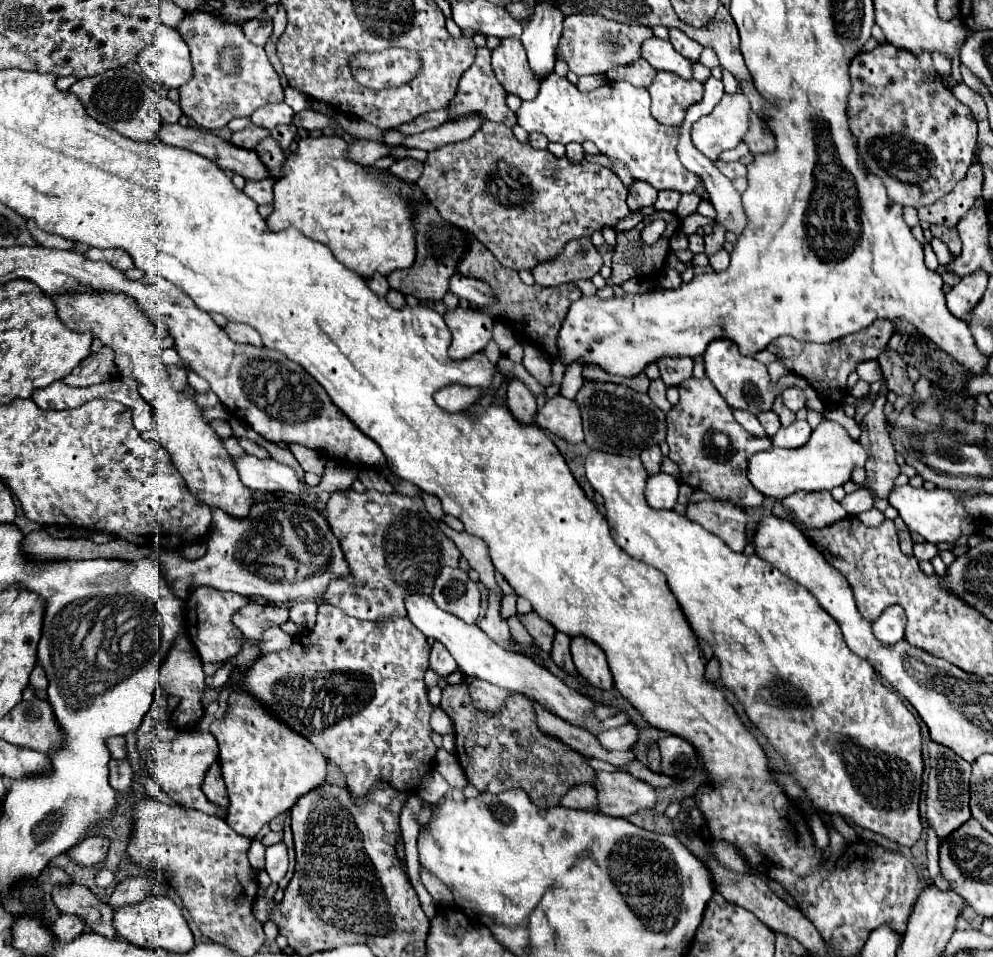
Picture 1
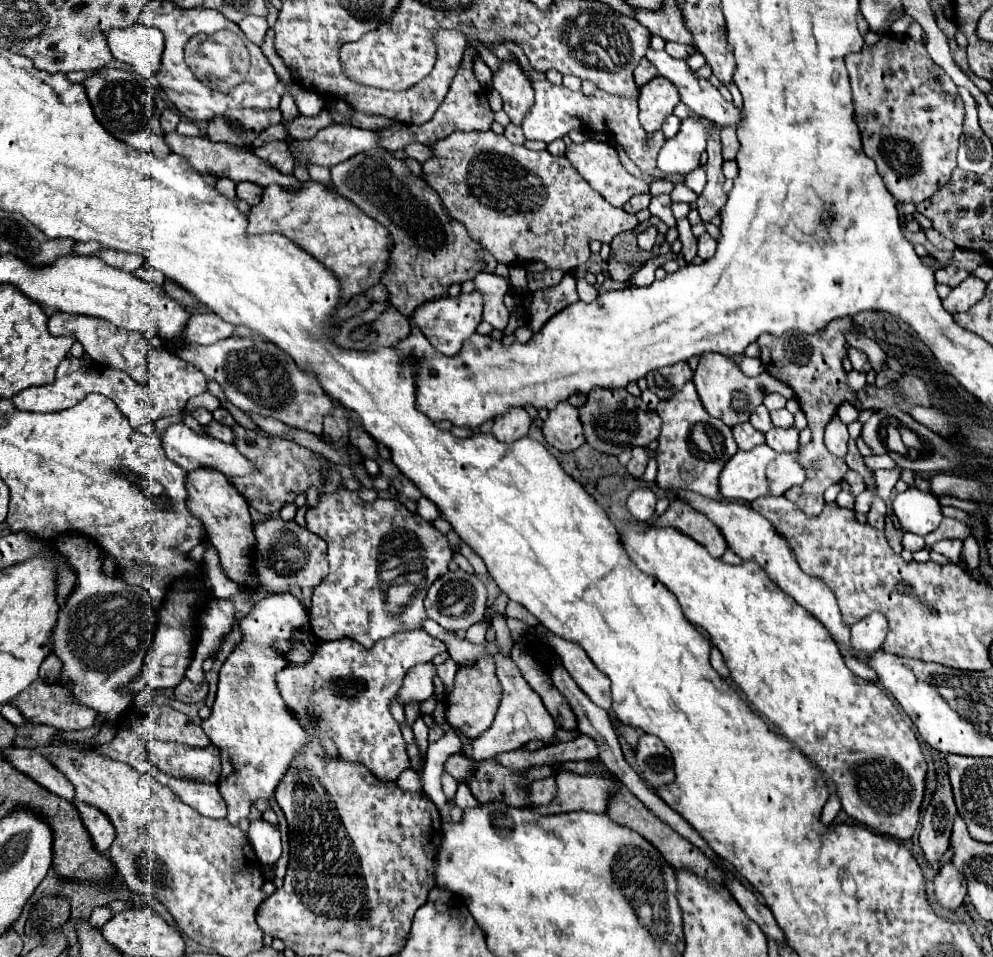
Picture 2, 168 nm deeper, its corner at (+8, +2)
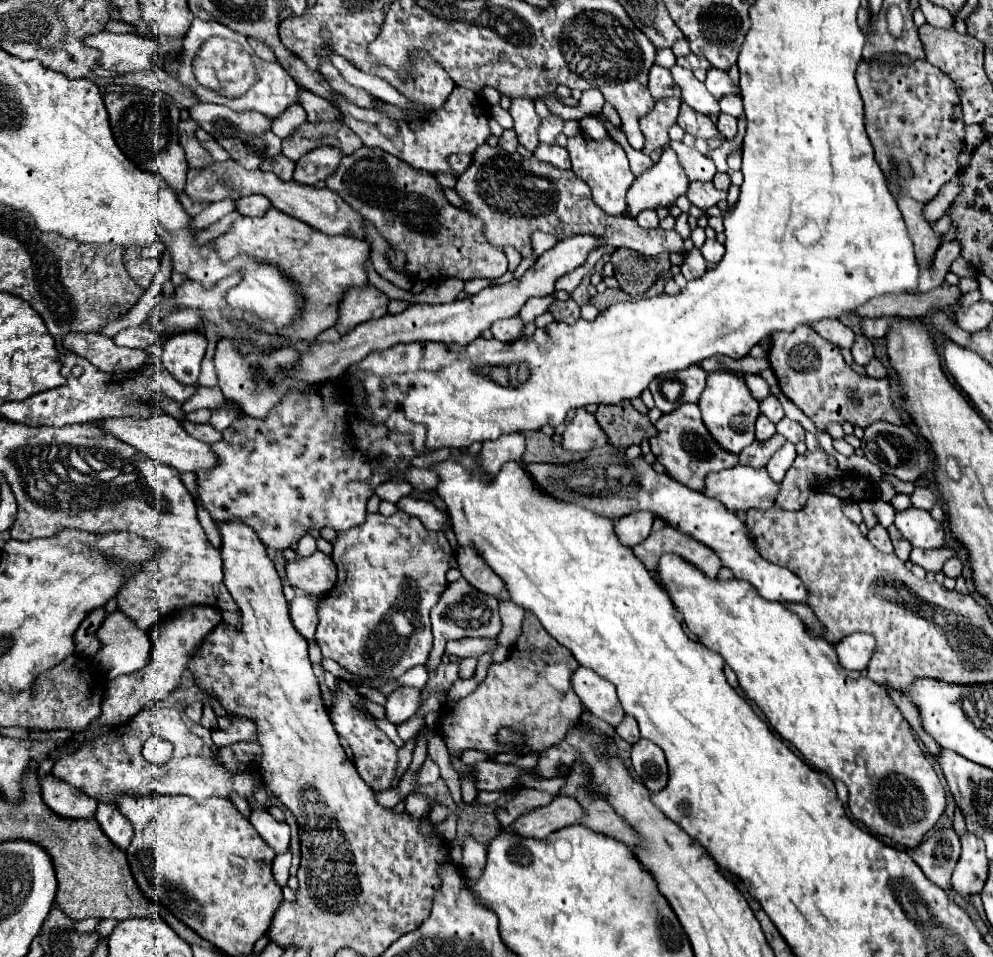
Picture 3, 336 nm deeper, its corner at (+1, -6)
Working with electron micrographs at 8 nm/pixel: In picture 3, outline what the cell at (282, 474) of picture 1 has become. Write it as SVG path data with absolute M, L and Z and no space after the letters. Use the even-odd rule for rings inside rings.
M167 414L153 416L151 420L103 420L103 428L113 434L115 438L135 446L139 452L145 452L147 456L161 460L163 464L175 468L177 472L197 472L197 470L211 470L219 466L219 460L211 446L207 442L201 442L187 434L187 430L181 426L179 420Z

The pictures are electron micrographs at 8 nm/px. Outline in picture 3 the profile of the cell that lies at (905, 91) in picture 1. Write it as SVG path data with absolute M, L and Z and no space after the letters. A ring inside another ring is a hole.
M881 54L879 60L861 60L857 68L857 86L865 104L865 128L875 148L875 160L881 166L887 184L895 180L901 196L927 204L959 172L957 160L965 142L961 100L951 78L939 68L931 66L927 60L911 60L907 54L895 58L897 62L891 60L891 54Z

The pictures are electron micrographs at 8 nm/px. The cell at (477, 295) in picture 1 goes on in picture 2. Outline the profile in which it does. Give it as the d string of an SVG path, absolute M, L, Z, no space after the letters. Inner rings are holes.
M478 274L476 290L484 294L484 320L498 330L504 330L510 312L504 306L504 294L508 292L508 280L496 274Z

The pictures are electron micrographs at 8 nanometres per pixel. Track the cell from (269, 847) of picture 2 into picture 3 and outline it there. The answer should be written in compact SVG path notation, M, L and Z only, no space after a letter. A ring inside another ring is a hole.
M253 810L249 822L255 826L265 844L275 852L275 856L289 850L289 826L285 822L277 822L265 810Z

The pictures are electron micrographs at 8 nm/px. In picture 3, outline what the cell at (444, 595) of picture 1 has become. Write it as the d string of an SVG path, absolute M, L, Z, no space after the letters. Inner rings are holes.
M459 578L457 582L449 584L443 592L437 606L431 610L431 624L433 624L433 650L429 654L429 668L439 666L439 660L445 650L447 640L459 640L459 638L495 638L501 630L499 620L499 600L495 596L489 596L485 592L479 592L471 584L467 584L465 578Z

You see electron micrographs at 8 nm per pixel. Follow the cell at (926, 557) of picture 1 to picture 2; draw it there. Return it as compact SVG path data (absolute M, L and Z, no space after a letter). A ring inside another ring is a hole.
M904 534L902 546L904 546L904 550L910 550L910 552L922 550L924 548L924 538L922 536L916 536L916 534Z

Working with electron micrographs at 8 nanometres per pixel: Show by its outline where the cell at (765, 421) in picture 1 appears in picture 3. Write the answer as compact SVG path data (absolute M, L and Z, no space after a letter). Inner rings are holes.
M761 414L759 418L757 418L757 424L755 424L755 436L757 436L757 440L767 440L767 438L771 438L775 434L775 424L765 416L765 414Z

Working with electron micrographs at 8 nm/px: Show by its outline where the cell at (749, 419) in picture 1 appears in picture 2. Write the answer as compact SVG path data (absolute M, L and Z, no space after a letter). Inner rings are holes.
M750 422L738 424L738 426L732 430L732 434L734 434L734 440L736 440L736 444L738 444L740 450L750 450L750 448L754 448L754 446L764 444L764 434L758 432L758 430L754 430Z

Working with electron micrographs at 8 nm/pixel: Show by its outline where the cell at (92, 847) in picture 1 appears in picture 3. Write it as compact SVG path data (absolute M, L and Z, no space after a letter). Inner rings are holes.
M99 802L97 812L95 812L95 820L99 822L101 830L105 832L105 836L121 850L125 850L131 842L131 824L129 820L113 806L107 802Z

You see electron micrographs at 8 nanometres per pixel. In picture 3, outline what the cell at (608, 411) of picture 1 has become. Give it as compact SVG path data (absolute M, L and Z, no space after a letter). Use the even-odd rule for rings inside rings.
M629 402L625 404L599 404L597 422L607 434L609 444L617 450L627 450L633 444L651 440L657 436L655 424L651 424L647 414L637 412Z

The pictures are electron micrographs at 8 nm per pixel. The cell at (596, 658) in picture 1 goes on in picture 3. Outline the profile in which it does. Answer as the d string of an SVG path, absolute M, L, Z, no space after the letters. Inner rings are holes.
M579 666L573 672L571 678L573 690L575 694L581 698L583 706L597 718L603 718L605 722L609 722L611 726L617 726L623 720L623 708L621 702L617 698L615 686L611 682L607 682L605 678L601 678L599 674L595 674L589 668Z

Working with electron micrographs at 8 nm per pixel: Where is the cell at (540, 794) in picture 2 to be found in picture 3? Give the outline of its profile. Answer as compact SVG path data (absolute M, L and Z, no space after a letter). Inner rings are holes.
M521 788L521 790L515 794L515 798L513 798L505 808L501 808L501 810L497 812L497 818L499 818L499 822L501 822L503 826L509 826L509 824L513 824L519 816L523 816L523 814L527 814L527 812L539 808L539 806L545 806L545 804L549 804L551 800L553 800L553 796L547 794L547 792L533 790L533 788Z

